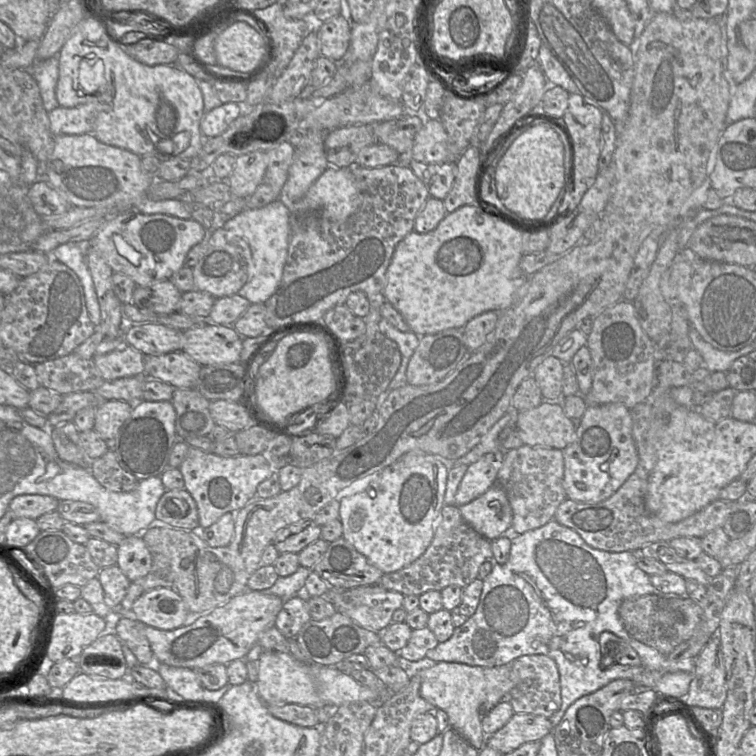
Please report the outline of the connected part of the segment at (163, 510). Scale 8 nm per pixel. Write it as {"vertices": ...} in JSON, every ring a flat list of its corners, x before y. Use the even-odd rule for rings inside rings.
{"vertices":[[184,488,166,490,157,503,155,517,177,529,191,531,199,526,197,505]]}

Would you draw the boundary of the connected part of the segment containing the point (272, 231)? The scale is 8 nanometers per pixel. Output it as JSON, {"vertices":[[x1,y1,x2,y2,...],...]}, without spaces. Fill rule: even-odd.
{"vertices":[[277,199,262,208,244,209,229,219,223,228,246,239,252,251,251,276,237,294,251,304,265,303,275,293,282,279,292,230,289,209,281,199]]}

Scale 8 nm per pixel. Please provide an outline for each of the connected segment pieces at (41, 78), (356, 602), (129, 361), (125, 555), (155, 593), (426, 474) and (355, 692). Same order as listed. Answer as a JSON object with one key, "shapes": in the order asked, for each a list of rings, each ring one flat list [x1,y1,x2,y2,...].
{"shapes":[[[53,56,43,61,36,61,29,69,36,80,43,106,50,112,59,106,56,99,56,86,59,75,59,60]],[[378,584,355,587,345,594,345,605,338,609,359,626,379,633,392,623,393,613,402,608,404,595]],[[129,345,120,351,95,355,93,359,105,381,144,373,144,354]],[[141,535,126,536,117,549,116,565,131,582,148,574,152,566,152,553]],[[157,587,133,602,131,615,148,626,172,630,183,626,190,612,174,588]],[[407,453,383,470,369,475,369,488,340,501,343,538,384,574,398,571,418,559,430,545,444,507,449,470,432,454]],[[264,651,258,659,258,665,256,690,266,705,299,704,313,708,337,708,356,701,379,703,377,692,360,684,337,667,301,662,288,651]]]}

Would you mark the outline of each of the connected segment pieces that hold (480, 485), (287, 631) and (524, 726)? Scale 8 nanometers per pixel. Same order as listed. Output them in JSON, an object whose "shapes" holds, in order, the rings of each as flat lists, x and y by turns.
{"shapes":[[[499,449,483,455,468,466,457,493,455,505,460,507,484,494,497,483,497,474,502,466,504,451]],[[296,595,283,603,277,615,275,626,287,639,292,639,310,620,307,597]],[[514,713,500,730,487,736,485,745,502,754,507,754,522,744,540,741,552,732,553,725,549,718,541,715]]]}

